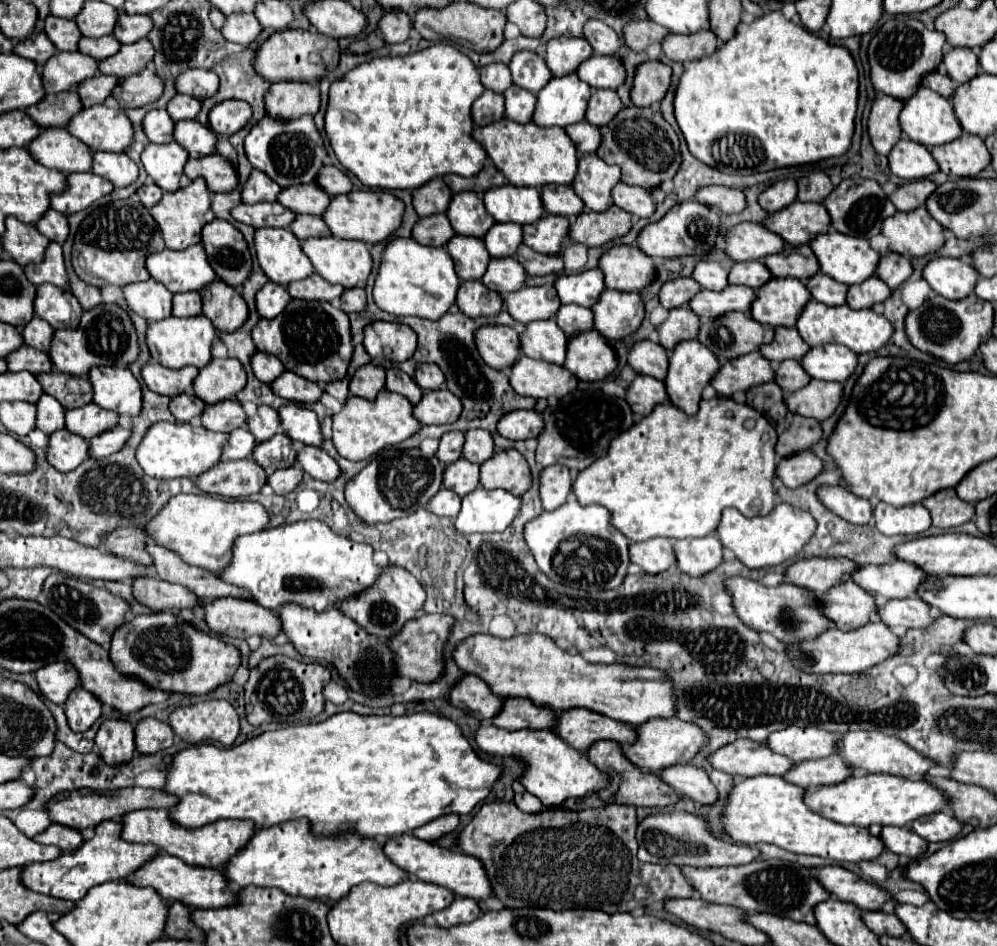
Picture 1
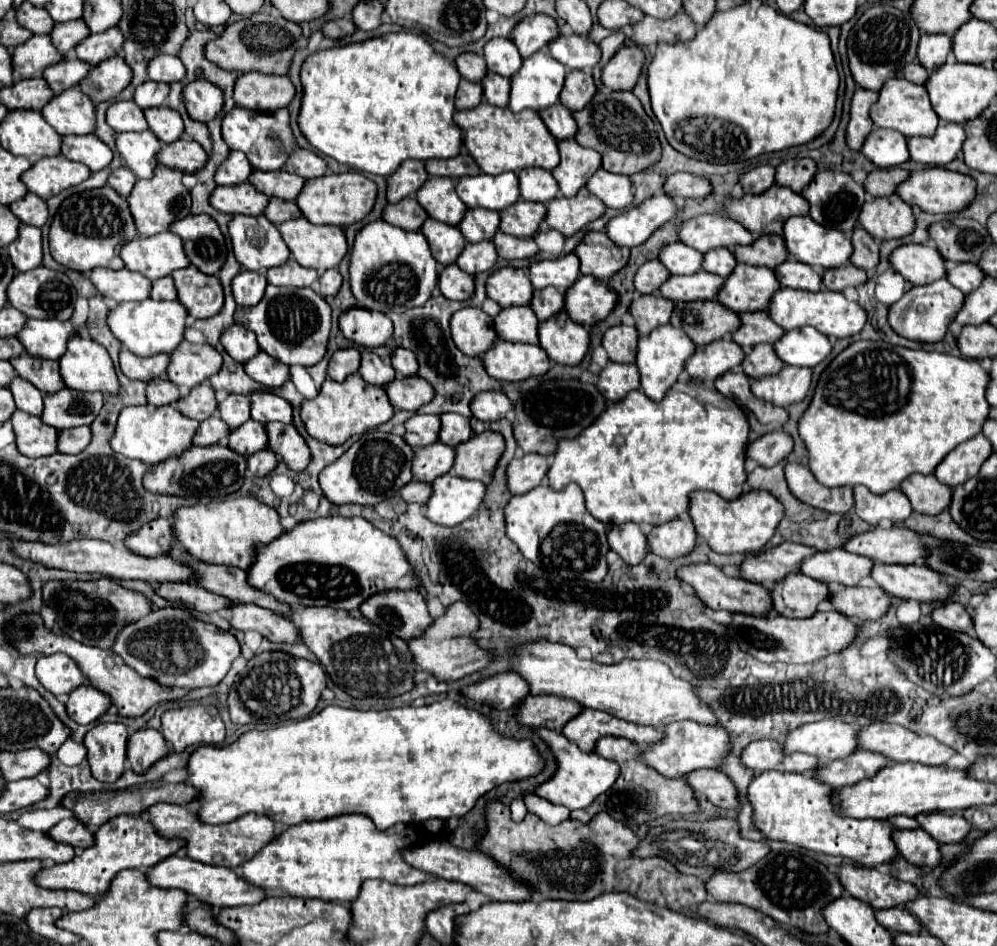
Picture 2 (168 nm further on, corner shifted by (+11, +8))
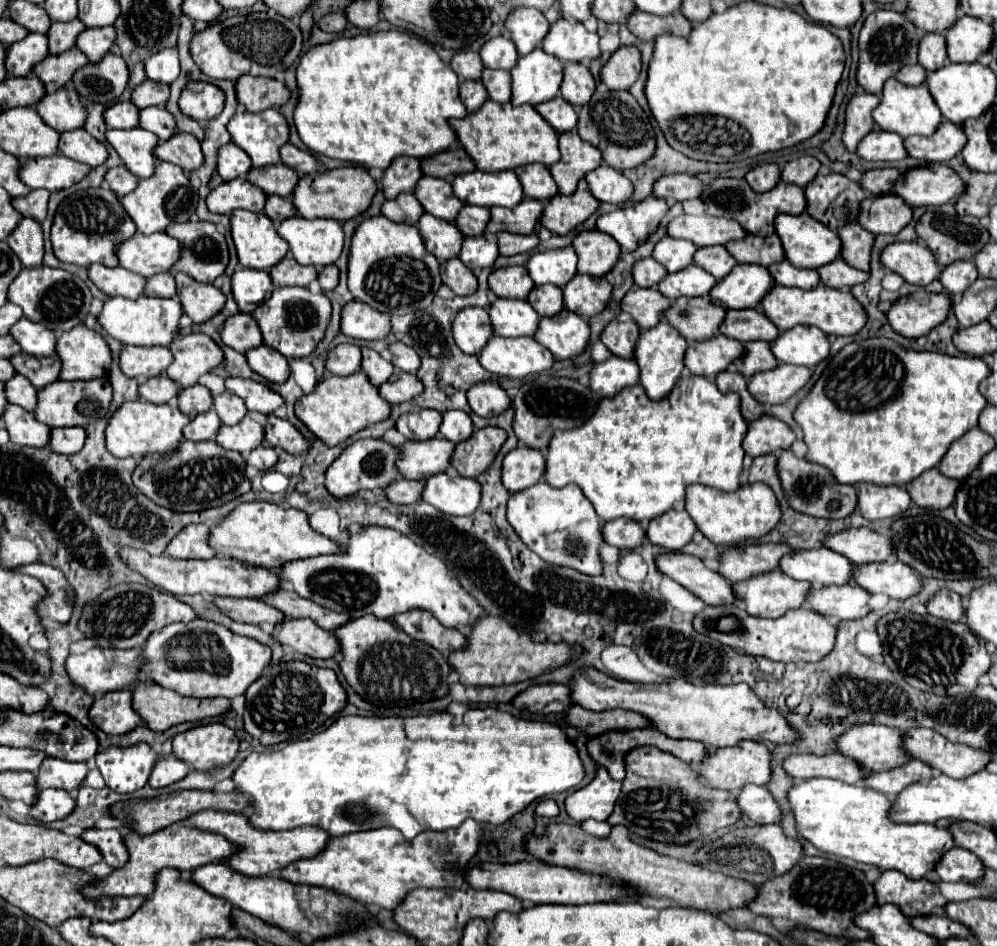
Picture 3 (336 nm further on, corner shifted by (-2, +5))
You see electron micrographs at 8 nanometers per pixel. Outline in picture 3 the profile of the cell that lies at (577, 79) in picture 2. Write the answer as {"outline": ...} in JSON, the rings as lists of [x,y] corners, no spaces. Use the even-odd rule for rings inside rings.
{"outline":[[[564,64],[564,78],[560,84],[560,94],[574,108],[580,108],[592,96],[596,84],[586,68],[586,64]]]}

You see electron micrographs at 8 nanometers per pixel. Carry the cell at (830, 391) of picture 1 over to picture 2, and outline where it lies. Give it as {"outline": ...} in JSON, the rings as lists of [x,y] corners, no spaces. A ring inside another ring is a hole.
{"outline":[[[785,365],[777,377],[763,377],[753,381],[751,391],[775,407],[789,407],[803,401],[811,391],[813,371],[807,367]]]}

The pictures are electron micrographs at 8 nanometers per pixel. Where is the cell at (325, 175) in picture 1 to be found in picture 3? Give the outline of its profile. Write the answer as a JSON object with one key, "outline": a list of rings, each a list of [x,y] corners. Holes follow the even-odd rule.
{"outline":[[[286,144],[280,148],[280,158],[282,158],[282,164],[296,170],[296,174],[300,176],[318,170],[318,160],[310,152],[304,152],[292,144]]]}

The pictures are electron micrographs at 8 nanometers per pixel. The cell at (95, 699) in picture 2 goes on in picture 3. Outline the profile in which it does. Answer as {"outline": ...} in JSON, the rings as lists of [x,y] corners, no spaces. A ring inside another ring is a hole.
{"outline":[[[130,688],[106,692],[90,708],[90,720],[106,734],[128,734],[140,726],[142,718],[132,708]]]}

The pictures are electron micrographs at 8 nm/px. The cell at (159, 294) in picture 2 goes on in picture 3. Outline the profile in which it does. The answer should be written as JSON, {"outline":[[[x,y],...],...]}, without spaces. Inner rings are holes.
{"outline":[[[164,272],[164,274],[154,274],[154,276],[146,278],[144,294],[146,296],[158,296],[158,298],[172,298],[172,296],[176,296],[174,276]]]}

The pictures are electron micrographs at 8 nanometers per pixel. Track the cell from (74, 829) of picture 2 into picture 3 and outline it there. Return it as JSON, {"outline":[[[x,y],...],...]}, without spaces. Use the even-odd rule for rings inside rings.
{"outline":[[[90,828],[82,834],[82,840],[96,846],[110,868],[120,868],[128,862],[128,848],[124,844],[124,836],[118,830]]]}

